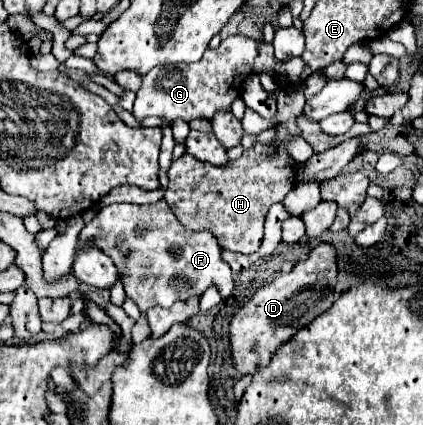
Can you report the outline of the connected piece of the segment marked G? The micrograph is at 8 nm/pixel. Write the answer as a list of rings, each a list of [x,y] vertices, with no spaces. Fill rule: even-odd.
[[[233,35],[221,41],[217,49],[207,49],[205,55],[195,63],[159,65],[143,75],[143,85],[137,91],[133,105],[135,119],[143,117],[165,117],[175,121],[177,117],[191,121],[193,117],[211,119],[215,111],[229,109],[231,101],[241,95],[241,85],[251,75],[251,63],[257,55],[257,41],[241,35]]]

